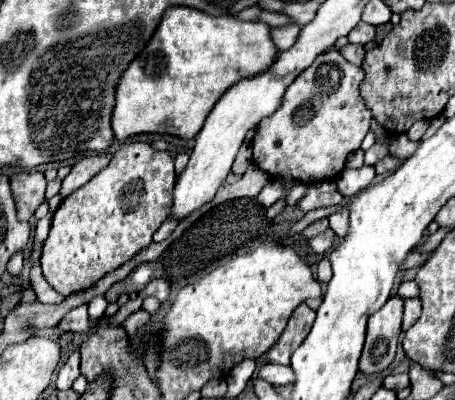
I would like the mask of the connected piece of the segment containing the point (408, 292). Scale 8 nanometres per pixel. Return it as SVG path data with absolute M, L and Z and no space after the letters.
M402 282L400 284L400 288L398 288L398 298L402 298L402 300L408 300L408 298L416 298L418 296L418 286L416 286L416 282Z

